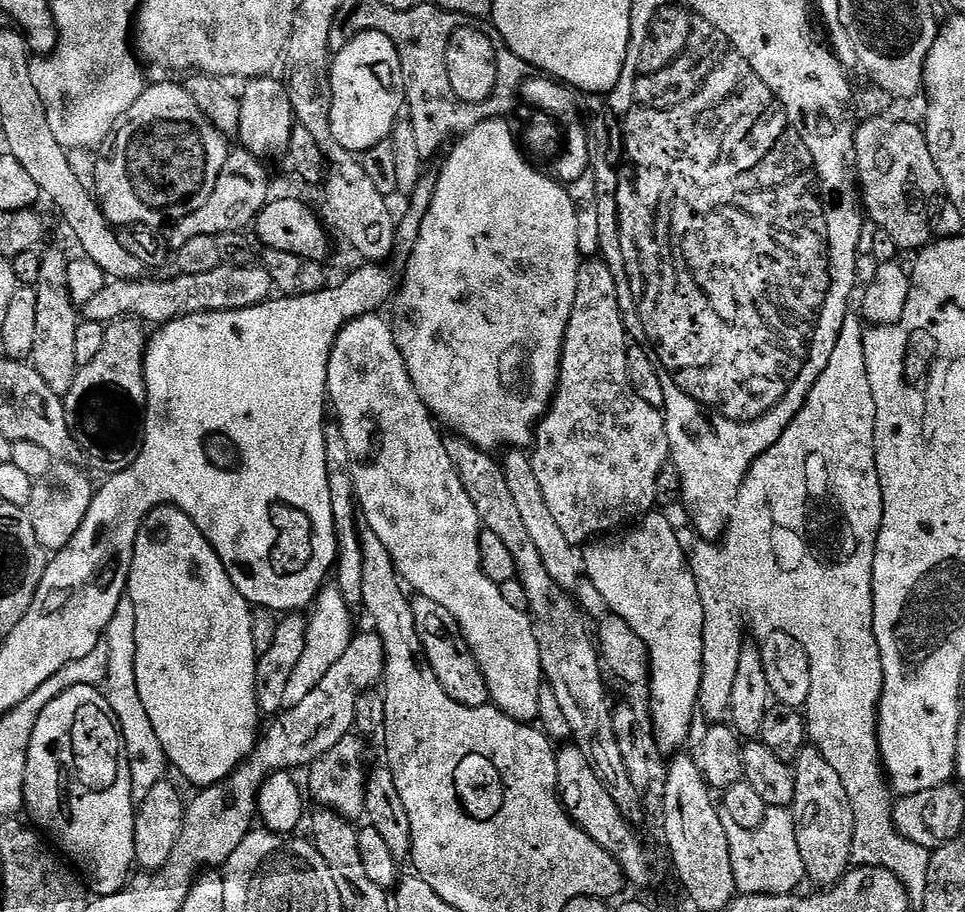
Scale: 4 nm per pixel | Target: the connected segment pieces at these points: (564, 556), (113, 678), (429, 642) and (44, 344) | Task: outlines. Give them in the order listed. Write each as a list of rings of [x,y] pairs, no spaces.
[[[511,449],[505,456],[507,458],[506,460],[503,459],[502,465],[507,484],[513,494],[514,502],[520,510],[526,532],[530,535],[531,541],[534,542],[543,565],[547,569],[547,574],[565,592],[574,594],[581,588],[582,582],[587,579],[583,551],[566,538],[566,534],[559,529],[558,522],[551,517],[545,494],[542,492],[537,475],[534,474],[531,457],[521,449]]]
[[[117,614],[106,633],[106,648],[108,644],[108,692],[106,691],[106,699],[122,733],[123,741],[126,743],[127,755],[135,761],[131,765],[132,783],[135,791],[148,794],[159,785],[156,783],[163,778],[164,768],[167,769],[169,763],[158,742],[158,734],[154,734],[154,726],[150,724],[150,718],[146,716],[146,706],[142,706],[142,698],[138,698],[138,686],[134,672],[136,665],[135,631],[135,621],[127,615]]]
[[[416,596],[410,604],[410,619],[419,647],[422,649],[423,659],[427,667],[432,669],[436,681],[442,690],[454,702],[471,708],[482,708],[489,703],[488,687],[472,652],[460,633],[456,620],[438,602],[430,602],[430,598]]]
[[[46,248],[38,258],[39,277],[34,286],[37,292],[37,336],[30,360],[39,376],[62,398],[71,393],[79,367],[75,344],[80,318],[68,294],[69,259],[58,248]]]

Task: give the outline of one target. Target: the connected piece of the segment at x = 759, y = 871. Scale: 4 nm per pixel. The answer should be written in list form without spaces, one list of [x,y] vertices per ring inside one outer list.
[[[727,813],[721,815],[724,828],[727,830],[728,847],[731,850],[731,870],[739,873],[740,862],[746,870],[754,870],[756,886],[745,888],[748,896],[786,896],[795,893],[800,882],[805,881],[805,868],[802,862],[801,851],[797,844],[797,825],[788,820],[782,830],[760,842],[755,838],[756,834],[749,828],[738,826],[732,816]]]

